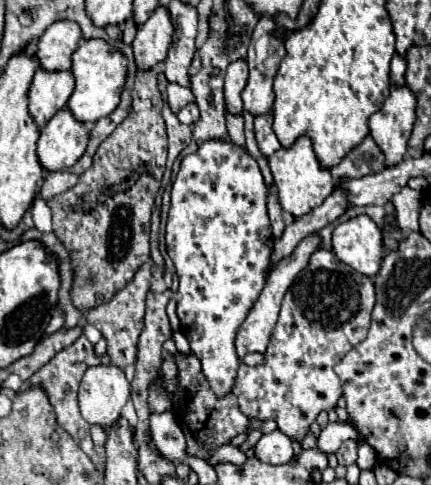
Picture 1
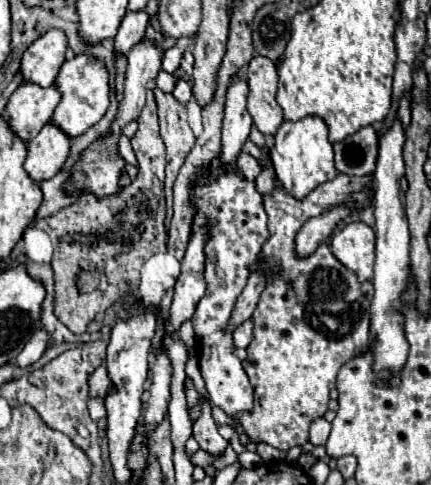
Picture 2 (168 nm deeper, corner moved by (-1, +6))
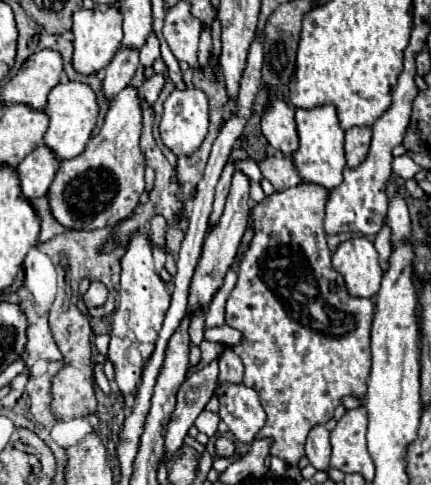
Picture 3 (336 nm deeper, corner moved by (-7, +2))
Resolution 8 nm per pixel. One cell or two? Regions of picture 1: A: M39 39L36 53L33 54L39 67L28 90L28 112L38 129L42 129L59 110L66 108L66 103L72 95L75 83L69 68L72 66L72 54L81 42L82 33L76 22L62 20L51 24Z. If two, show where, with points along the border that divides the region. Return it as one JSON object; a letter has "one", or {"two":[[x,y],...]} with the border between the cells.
{"A":{"two":[[38,67],[49,71],[68,71]]}}

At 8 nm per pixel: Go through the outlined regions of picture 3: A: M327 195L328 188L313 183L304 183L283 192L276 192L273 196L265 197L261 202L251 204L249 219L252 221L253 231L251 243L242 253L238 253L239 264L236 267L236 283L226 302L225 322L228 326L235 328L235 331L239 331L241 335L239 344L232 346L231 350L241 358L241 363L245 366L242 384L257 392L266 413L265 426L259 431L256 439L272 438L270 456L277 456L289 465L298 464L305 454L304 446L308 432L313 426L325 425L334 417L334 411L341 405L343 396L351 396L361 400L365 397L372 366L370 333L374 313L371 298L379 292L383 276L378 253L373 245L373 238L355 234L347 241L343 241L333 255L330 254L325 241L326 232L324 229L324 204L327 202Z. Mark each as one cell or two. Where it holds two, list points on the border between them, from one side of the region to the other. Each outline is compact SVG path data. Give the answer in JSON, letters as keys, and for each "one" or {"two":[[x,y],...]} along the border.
{"A":{"two":[[332,255],[331,266],[342,277],[345,291],[355,297],[368,297],[370,299]]}}

